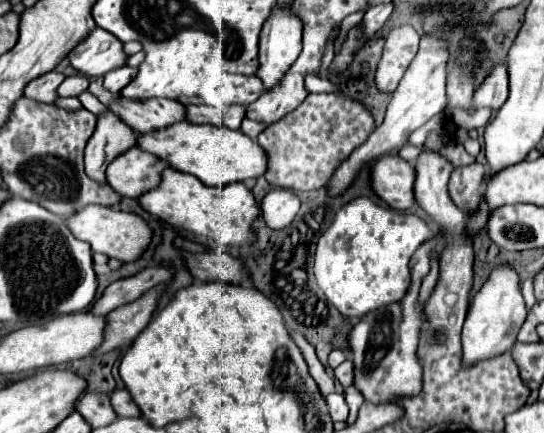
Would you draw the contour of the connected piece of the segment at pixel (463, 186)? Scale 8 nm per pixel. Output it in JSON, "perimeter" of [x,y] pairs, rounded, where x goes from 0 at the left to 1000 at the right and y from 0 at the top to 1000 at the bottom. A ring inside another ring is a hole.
{"perimeter":[[[877,372],[866,381],[833,390],[825,413],[825,450],[840,478],[847,478],[851,487],[866,487],[881,478],[892,400],[895,400],[895,386]]]}

